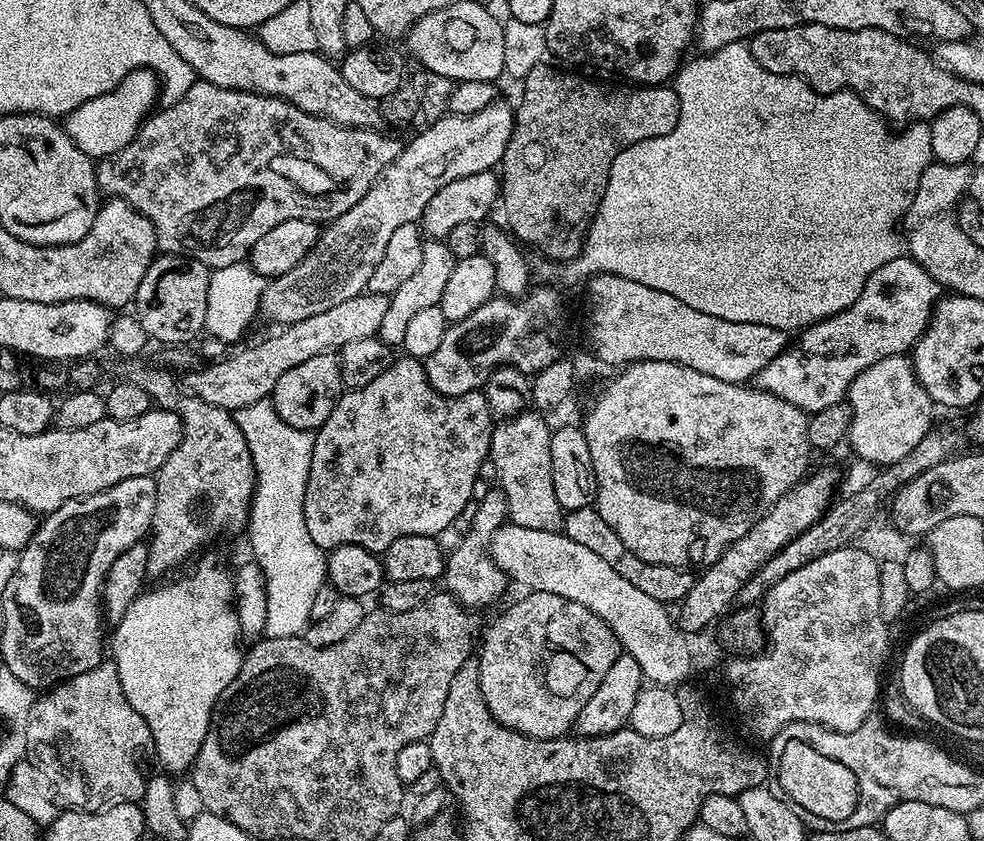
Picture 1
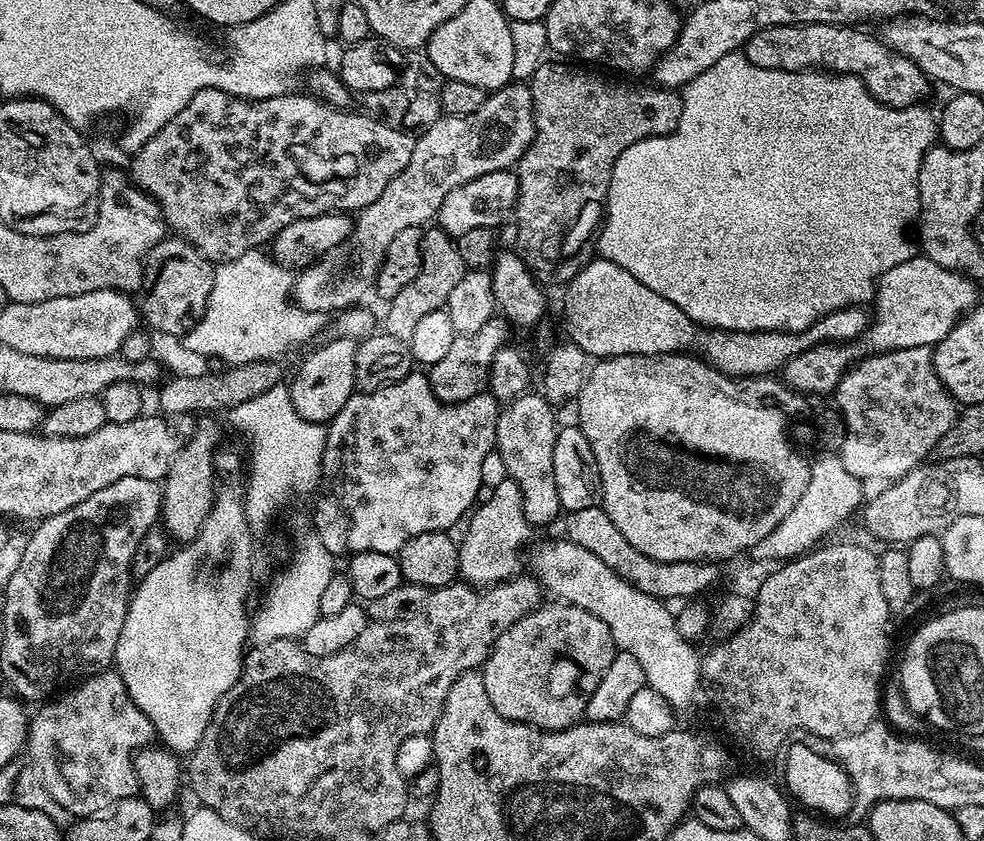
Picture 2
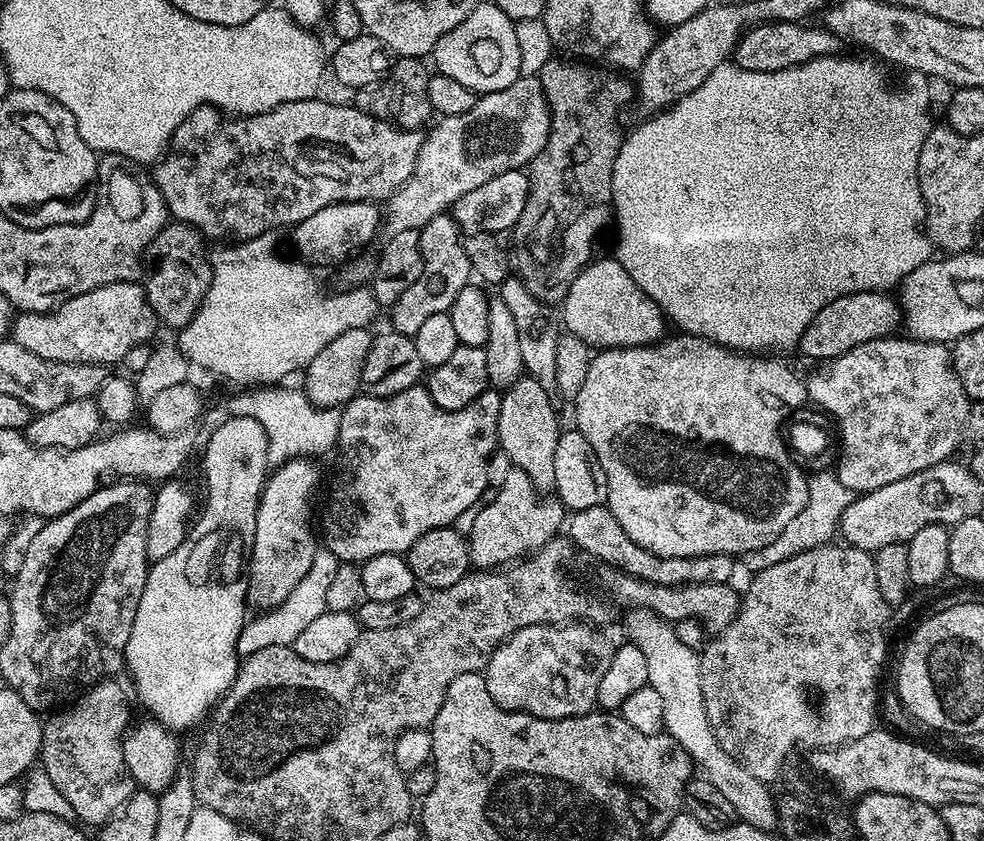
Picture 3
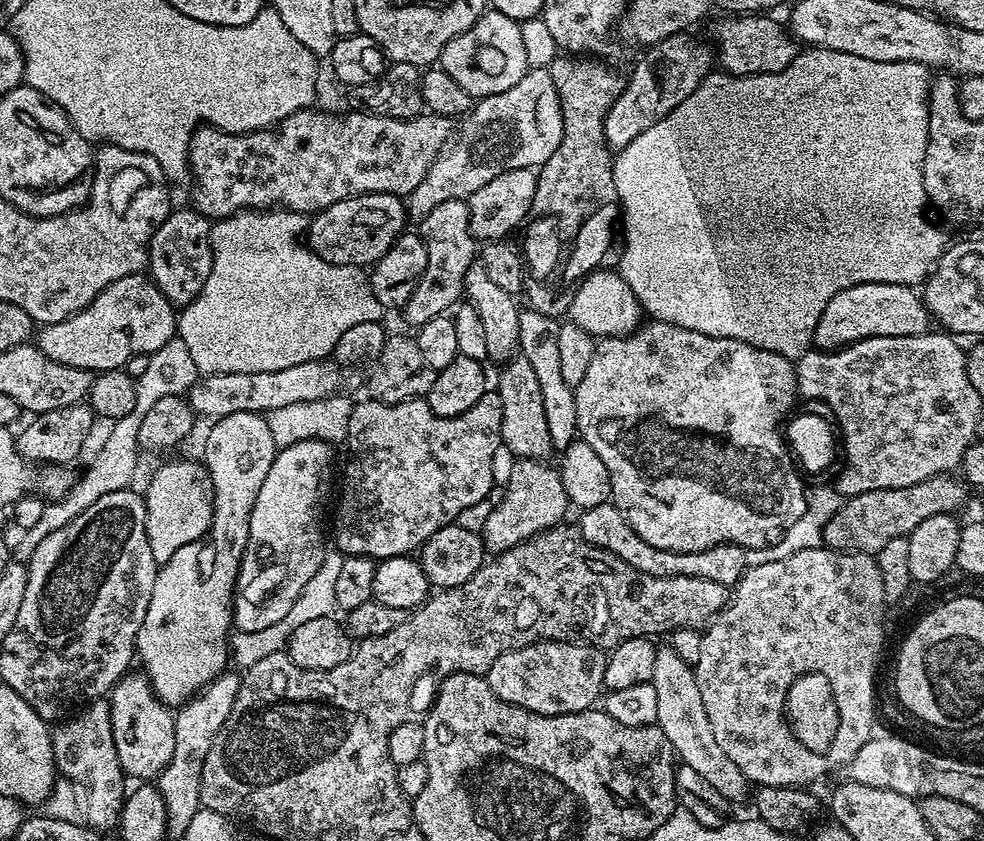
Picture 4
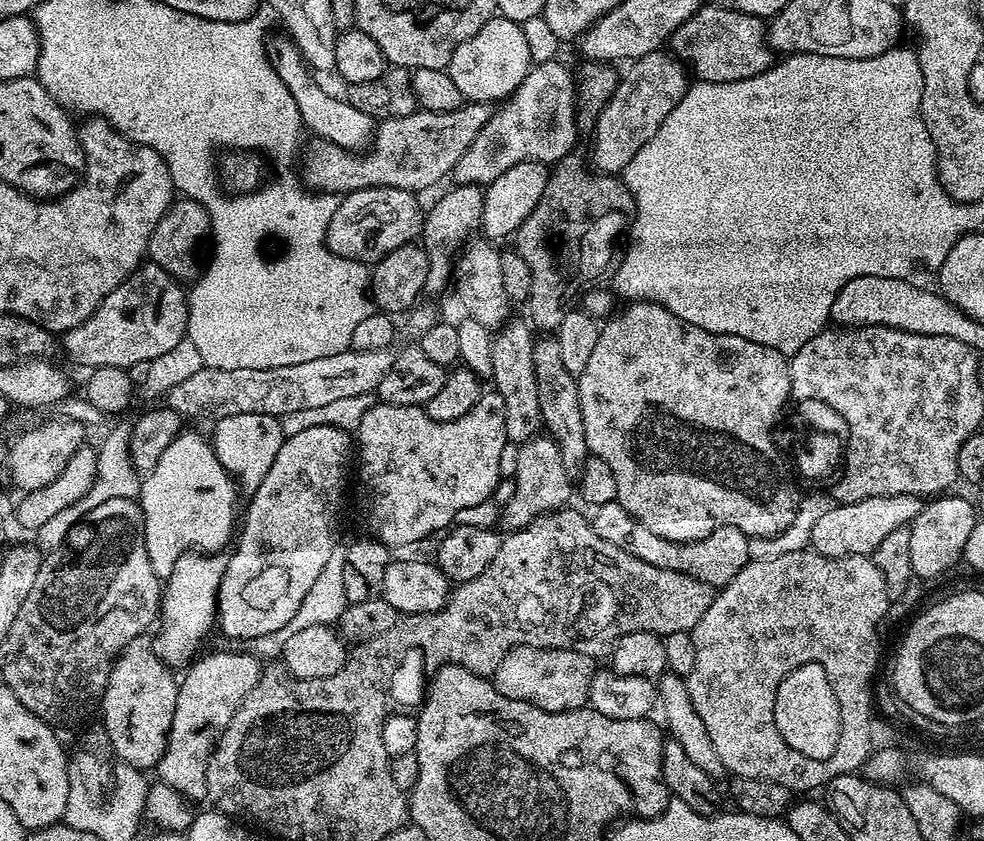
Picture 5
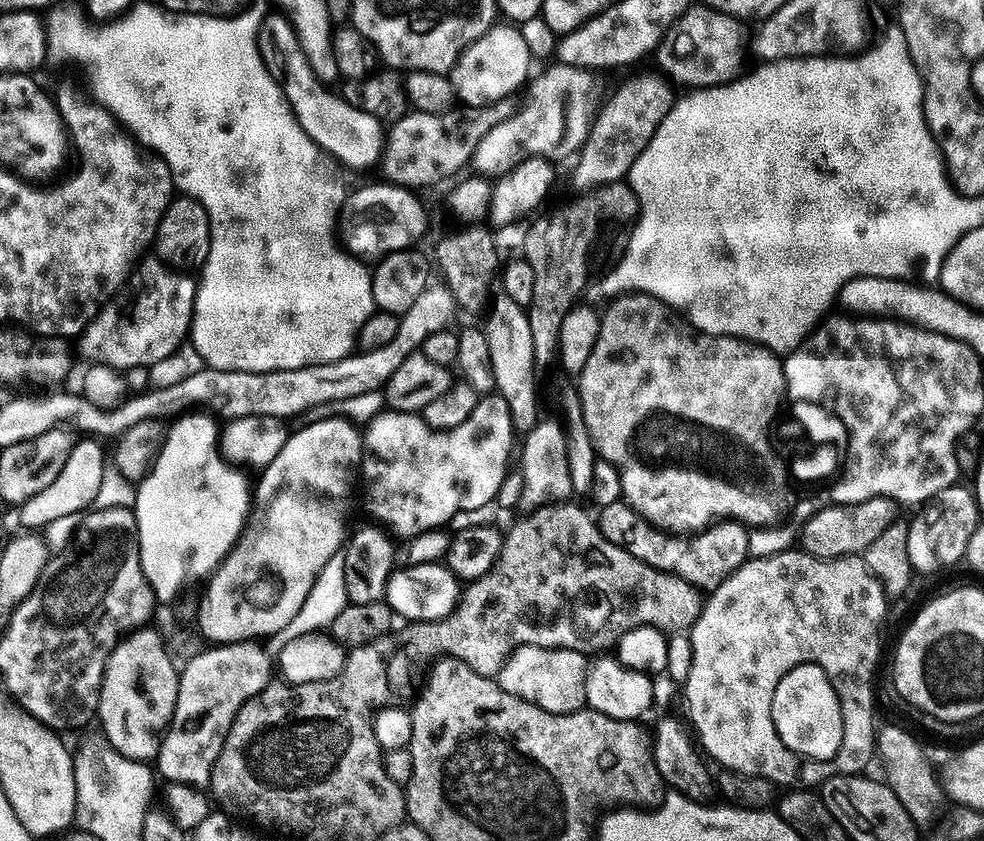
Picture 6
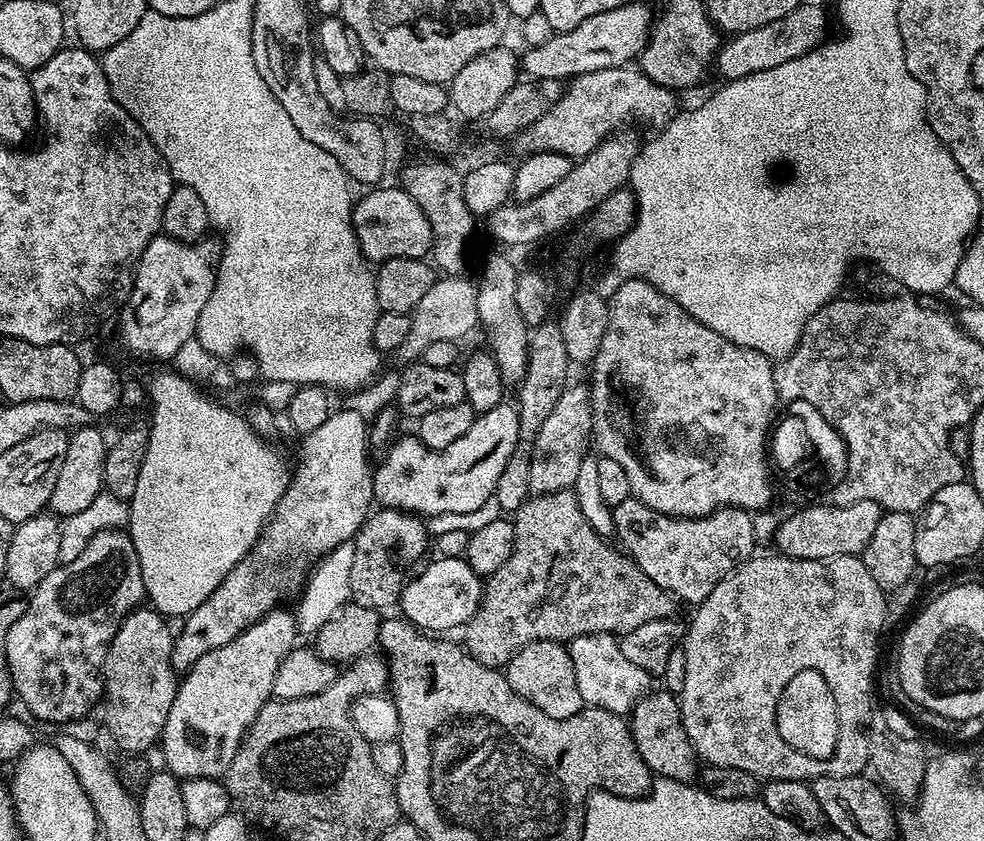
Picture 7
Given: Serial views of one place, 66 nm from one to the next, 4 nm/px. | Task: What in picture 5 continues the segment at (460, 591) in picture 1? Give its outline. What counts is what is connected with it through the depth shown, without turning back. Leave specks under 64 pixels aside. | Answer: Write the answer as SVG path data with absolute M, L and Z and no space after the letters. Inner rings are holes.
M537 434L532 437L531 440L523 441L519 445L520 453L516 456L516 474L514 474L513 484L514 484L514 494L511 495L510 500L506 502L506 504L502 507L502 511L499 513L498 520L499 523L502 525L505 524L505 529L508 530L515 530L518 528L524 528L530 522L534 522L537 520L539 516L545 516L548 512L557 512L559 508L565 507L569 503L568 500L571 496L574 496L574 480L573 477L570 477L566 474L566 466L562 466L562 454L558 454L558 446L552 439L547 436L546 434Z

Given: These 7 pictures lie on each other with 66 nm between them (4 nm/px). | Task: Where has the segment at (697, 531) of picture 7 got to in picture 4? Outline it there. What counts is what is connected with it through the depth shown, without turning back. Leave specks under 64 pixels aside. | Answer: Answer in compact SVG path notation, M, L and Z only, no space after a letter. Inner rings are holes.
M611 502L583 509L579 515L578 527L586 542L622 558L622 562L626 562L626 566L634 566L634 570L642 570L642 574L707 578L709 582L732 586L747 569L743 557L745 549L739 548L737 544L719 544L718 546L710 546L701 552L658 550L658 546L650 546L650 542L646 542L646 538L638 538L634 526L630 526L630 522L626 522L624 515Z

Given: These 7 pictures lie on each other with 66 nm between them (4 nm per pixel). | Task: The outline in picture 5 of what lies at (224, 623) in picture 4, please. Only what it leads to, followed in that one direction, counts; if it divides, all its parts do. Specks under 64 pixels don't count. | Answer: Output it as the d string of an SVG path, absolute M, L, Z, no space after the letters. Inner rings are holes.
M234 414L230 418L215 421L216 428L210 435L210 443L221 466L234 481L235 487L245 488L248 494L262 486L262 478L266 478L266 470L274 466L274 458L286 438L284 425L277 417L266 414ZM189 550L178 558L174 570L166 578L160 598L154 647L160 661L169 669L183 669L197 659L201 651L200 643L207 638L208 631L214 628L218 620L216 595L227 566L228 561L223 555L220 557L220 554L197 554Z

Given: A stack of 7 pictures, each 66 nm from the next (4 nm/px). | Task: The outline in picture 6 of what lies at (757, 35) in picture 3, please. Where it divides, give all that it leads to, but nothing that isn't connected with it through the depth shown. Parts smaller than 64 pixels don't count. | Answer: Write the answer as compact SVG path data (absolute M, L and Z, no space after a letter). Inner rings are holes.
M693 3L670 26L654 53L655 67L673 85L685 84L685 89L713 88L728 84L745 71L745 25L730 14L709 8L707 3Z

